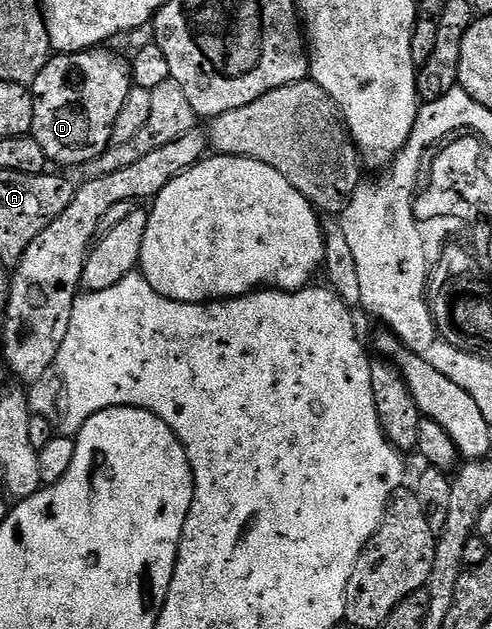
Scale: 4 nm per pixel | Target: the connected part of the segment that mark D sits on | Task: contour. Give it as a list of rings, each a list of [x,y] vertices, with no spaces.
[[[109,48],[82,54],[54,53],[31,84],[33,129],[31,137],[50,163],[81,166],[101,157],[111,146],[112,126],[123,109],[131,87],[131,66]]]

